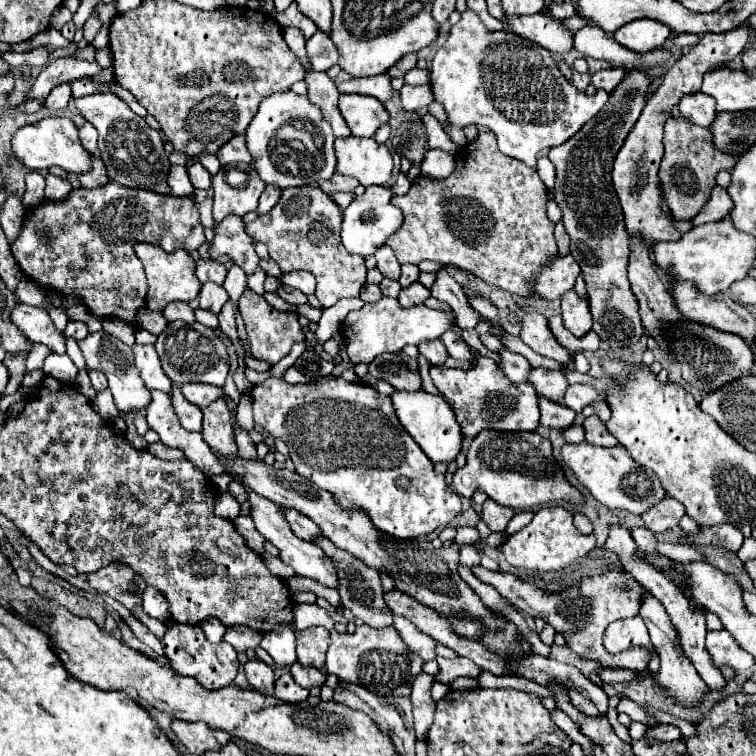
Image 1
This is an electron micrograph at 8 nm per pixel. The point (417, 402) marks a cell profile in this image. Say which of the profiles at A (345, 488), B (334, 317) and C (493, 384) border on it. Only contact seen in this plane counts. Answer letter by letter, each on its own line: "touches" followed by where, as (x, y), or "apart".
A: touches (408, 432)
B: apart
C: touches (454, 414)

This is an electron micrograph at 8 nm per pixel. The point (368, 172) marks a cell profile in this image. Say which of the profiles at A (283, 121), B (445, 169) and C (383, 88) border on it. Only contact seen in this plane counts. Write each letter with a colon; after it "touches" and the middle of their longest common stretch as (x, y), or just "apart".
A: touches (335, 154)
B: apart
C: apart

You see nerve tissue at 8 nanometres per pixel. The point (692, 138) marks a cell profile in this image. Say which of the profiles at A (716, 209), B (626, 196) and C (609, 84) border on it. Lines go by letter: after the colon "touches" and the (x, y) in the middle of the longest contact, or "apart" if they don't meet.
A: touches (704, 204)
B: touches (663, 149)
C: apart

